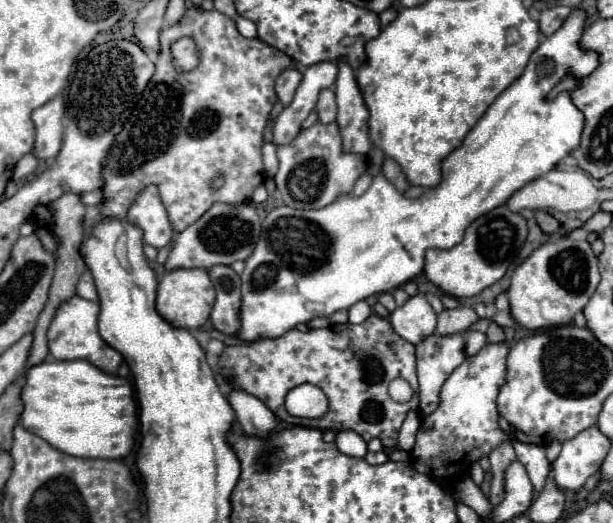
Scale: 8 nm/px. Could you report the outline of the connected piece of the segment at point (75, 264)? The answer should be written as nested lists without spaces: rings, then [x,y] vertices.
[[[65,193],[65,195],[61,195],[59,199],[55,199],[53,203],[49,203],[49,209],[51,209],[51,213],[53,213],[51,229],[53,229],[53,233],[59,237],[61,245],[59,245],[59,249],[57,249],[57,267],[55,267],[53,285],[51,285],[51,291],[49,291],[49,301],[47,301],[45,309],[41,311],[39,319],[37,319],[37,327],[35,327],[35,331],[33,331],[35,339],[33,339],[33,347],[31,347],[31,355],[29,355],[27,367],[37,365],[37,363],[41,363],[41,361],[47,357],[47,329],[49,329],[49,323],[53,321],[53,315],[55,315],[55,311],[61,307],[61,303],[65,303],[67,299],[71,299],[71,297],[75,295],[77,281],[79,281],[81,273],[87,269],[85,259],[83,259],[83,255],[81,255],[81,243],[83,243],[83,239],[85,239],[85,227],[83,227],[85,205],[79,201],[79,195]]]

